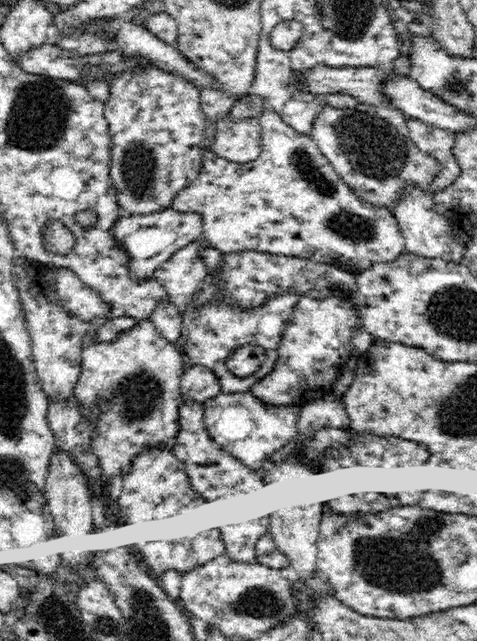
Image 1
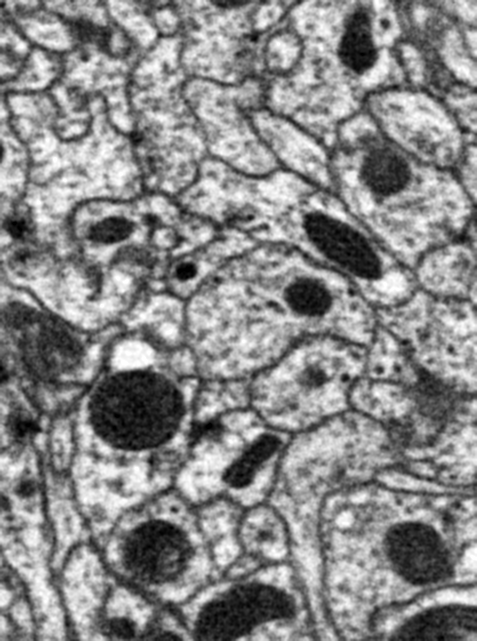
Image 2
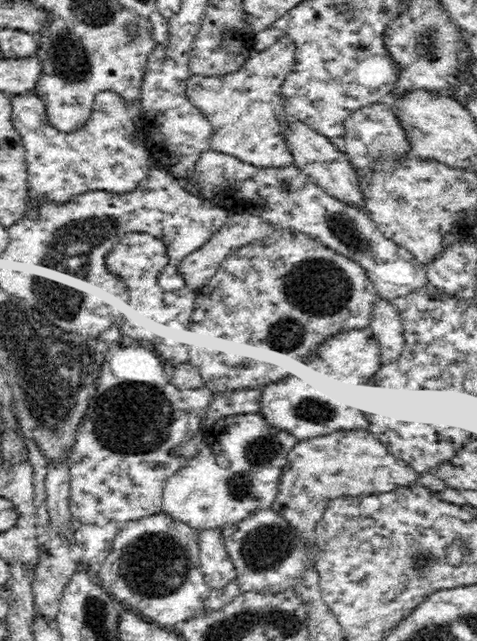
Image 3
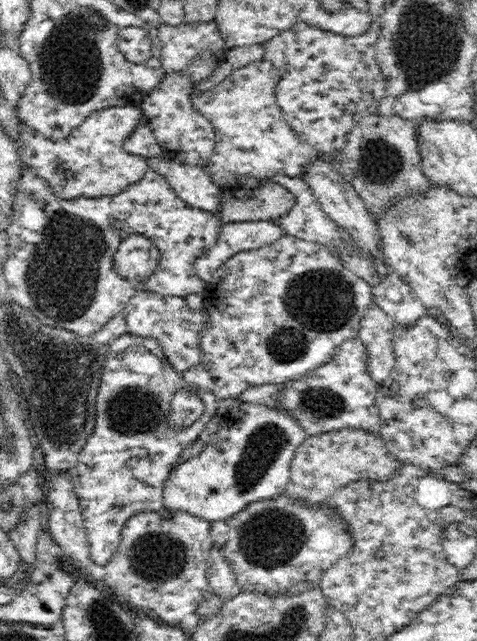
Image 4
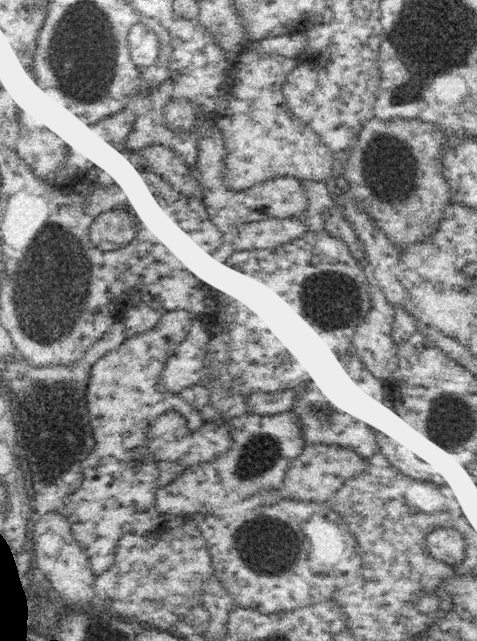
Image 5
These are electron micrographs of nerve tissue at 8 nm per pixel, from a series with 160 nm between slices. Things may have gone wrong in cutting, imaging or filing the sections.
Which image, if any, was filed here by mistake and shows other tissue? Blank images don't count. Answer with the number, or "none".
none

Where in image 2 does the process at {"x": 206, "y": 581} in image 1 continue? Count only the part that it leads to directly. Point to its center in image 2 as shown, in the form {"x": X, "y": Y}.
{"x": 268, "y": 611}

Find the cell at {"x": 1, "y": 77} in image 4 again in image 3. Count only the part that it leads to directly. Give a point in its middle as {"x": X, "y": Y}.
{"x": 15, "y": 44}

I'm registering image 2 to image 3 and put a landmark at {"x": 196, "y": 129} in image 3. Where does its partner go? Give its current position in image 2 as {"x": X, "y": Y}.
{"x": 194, "y": 136}

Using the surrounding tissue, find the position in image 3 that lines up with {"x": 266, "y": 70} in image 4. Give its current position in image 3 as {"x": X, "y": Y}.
{"x": 269, "y": 61}

